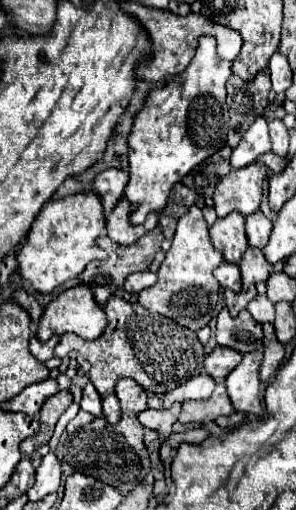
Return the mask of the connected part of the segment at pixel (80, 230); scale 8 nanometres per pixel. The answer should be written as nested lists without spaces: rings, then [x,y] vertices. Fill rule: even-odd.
[[[78,192],[62,200],[48,200],[18,250],[20,276],[26,278],[38,292],[50,294],[68,280],[80,276],[90,262],[108,258],[108,254],[96,244],[104,226],[106,220],[102,214],[102,202],[94,192]]]

